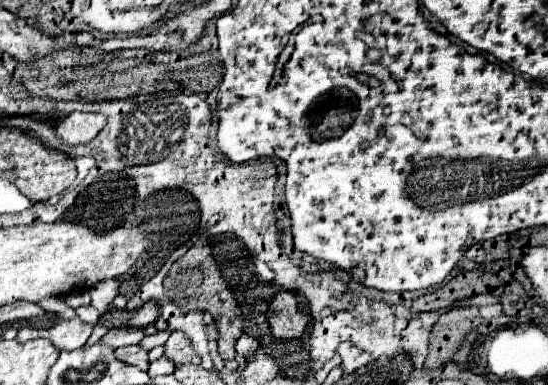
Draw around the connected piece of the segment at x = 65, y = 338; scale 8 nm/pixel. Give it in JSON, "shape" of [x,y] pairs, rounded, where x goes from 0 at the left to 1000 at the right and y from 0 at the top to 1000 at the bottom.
{"shape":[[[142,823],[128,829],[128,834],[109,834],[106,844],[91,849],[91,855],[55,855],[55,849],[44,849],[33,860],[29,881],[36,891],[51,886],[51,881],[69,881],[69,875],[80,875],[88,886],[95,886],[95,896],[106,906],[106,912],[135,912],[135,906],[146,906],[157,881],[164,875],[168,855],[153,839],[146,839]]]}

